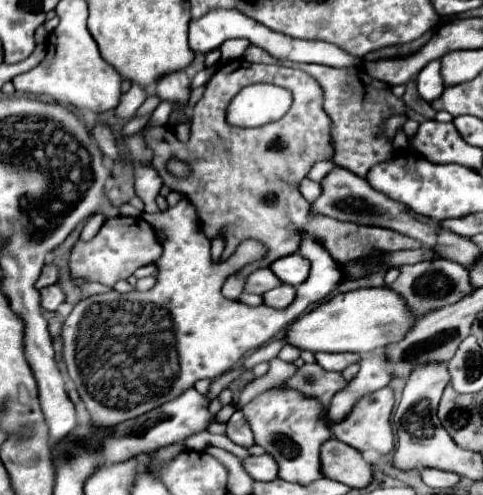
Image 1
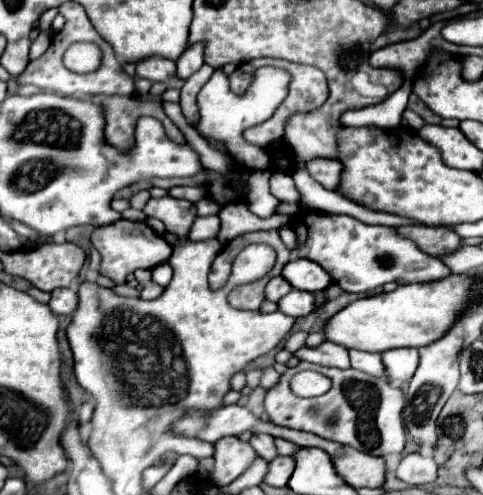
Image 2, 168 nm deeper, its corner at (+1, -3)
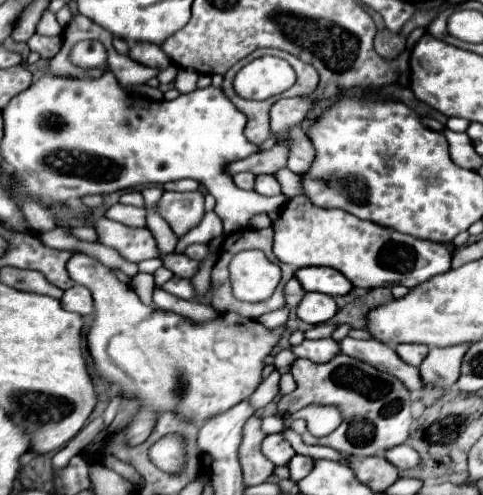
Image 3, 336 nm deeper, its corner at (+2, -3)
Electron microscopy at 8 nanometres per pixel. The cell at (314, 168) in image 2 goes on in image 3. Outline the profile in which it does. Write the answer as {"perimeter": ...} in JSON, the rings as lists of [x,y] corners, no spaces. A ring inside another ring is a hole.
{"perimeter":[[[301,127],[291,129],[291,133],[287,137],[283,137],[287,141],[291,141],[291,153],[289,153],[289,163],[287,167],[297,173],[297,175],[305,175],[309,173],[313,159],[315,159],[315,147],[313,143],[303,135]]]}

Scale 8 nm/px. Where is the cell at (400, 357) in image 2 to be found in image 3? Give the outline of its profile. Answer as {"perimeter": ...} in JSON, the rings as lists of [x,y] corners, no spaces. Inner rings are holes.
{"perimeter":[[[405,343],[405,345],[397,345],[395,347],[397,355],[407,363],[407,365],[413,365],[417,367],[429,353],[429,347],[427,345],[413,345],[413,343]]]}

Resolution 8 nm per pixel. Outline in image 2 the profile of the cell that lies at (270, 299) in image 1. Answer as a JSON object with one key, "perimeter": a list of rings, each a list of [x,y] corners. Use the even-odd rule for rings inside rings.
{"perimeter":[[[290,291],[286,297],[280,299],[278,303],[280,311],[290,315],[290,317],[306,317],[310,313],[316,311],[316,301],[314,301],[314,293],[308,291]]]}

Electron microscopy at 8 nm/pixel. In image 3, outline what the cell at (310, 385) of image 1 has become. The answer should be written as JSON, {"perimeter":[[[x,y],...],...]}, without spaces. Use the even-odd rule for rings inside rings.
{"perimeter":[[[339,353],[329,363],[311,363],[305,359],[297,359],[293,363],[293,377],[295,377],[295,391],[289,395],[283,395],[277,403],[279,415],[291,415],[299,409],[303,409],[309,403],[319,405],[337,405],[343,413],[343,423],[329,433],[327,437],[313,437],[305,421],[293,421],[291,429],[301,435],[303,443],[307,445],[325,445],[333,447],[345,455],[355,457],[369,457],[369,455],[383,455],[387,449],[403,445],[409,439],[411,431],[411,397],[405,385],[397,381],[397,377],[389,373],[381,373],[373,369],[371,365],[365,365],[363,361],[357,361],[353,357],[345,357]]]}

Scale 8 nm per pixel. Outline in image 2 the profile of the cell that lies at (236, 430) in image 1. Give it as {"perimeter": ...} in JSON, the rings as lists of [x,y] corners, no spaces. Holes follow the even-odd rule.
{"perimeter":[[[258,433],[258,435],[254,435],[254,437],[250,439],[250,443],[252,443],[254,451],[256,451],[264,461],[268,461],[268,463],[278,455],[276,449],[274,449],[274,437],[270,437],[270,435]]]}

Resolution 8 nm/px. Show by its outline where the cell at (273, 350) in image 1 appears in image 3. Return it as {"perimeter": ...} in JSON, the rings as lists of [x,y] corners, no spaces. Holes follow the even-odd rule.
{"perimeter":[[[323,323],[323,325],[317,325],[317,327],[313,327],[313,329],[309,329],[309,331],[305,331],[305,339],[321,339],[321,337],[329,337],[329,333],[333,333],[333,325],[327,325],[327,323]]]}

